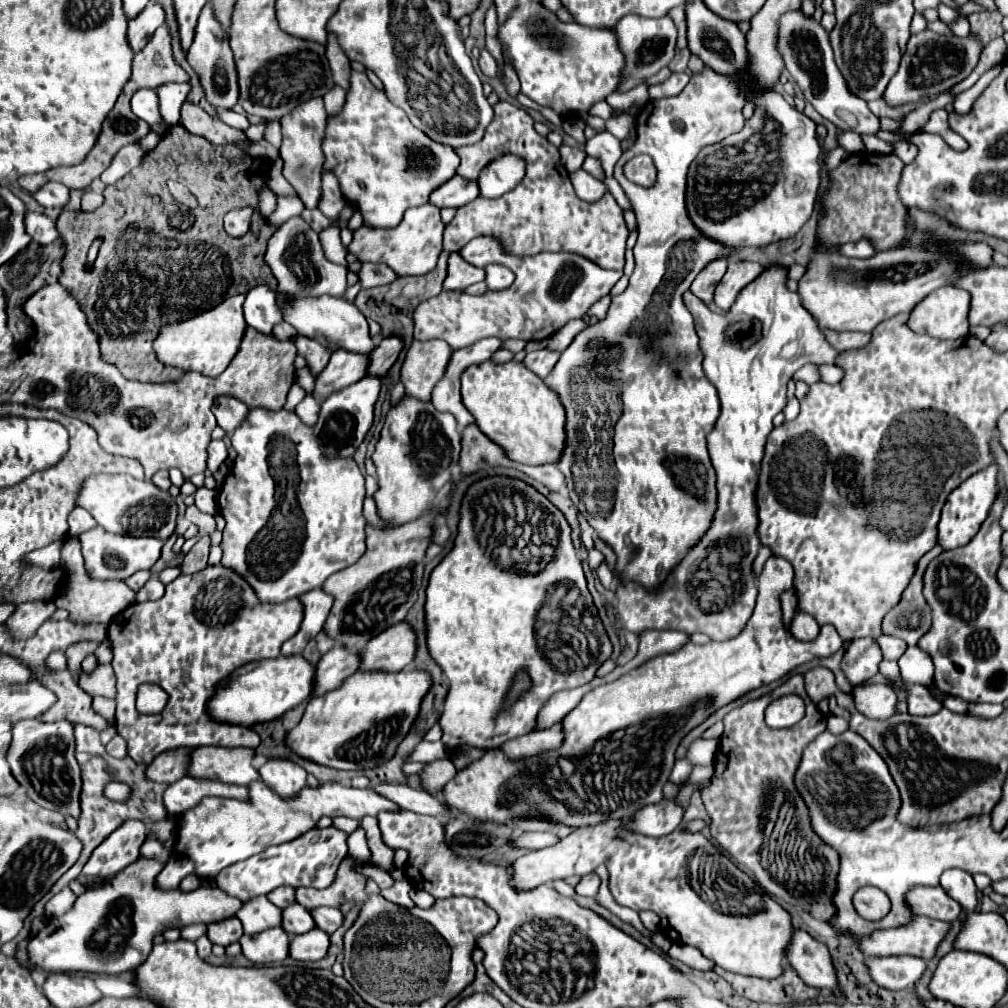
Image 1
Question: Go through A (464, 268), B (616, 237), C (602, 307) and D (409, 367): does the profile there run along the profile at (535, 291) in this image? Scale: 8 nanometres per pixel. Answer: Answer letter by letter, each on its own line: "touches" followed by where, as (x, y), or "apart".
A: touches (469, 262)
B: touches (540, 251)
C: touches (596, 301)
D: touches (436, 338)

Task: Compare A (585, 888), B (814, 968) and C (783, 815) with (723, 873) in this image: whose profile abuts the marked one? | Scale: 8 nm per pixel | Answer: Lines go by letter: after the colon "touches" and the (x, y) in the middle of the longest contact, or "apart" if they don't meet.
A: touches (585, 874)
B: touches (789, 941)
C: touches (748, 874)

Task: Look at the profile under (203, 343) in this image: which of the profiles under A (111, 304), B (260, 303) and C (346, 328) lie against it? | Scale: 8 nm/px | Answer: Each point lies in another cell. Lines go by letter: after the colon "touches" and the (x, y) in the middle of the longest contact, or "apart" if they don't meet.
A: touches (184, 321)
B: touches (242, 311)
C: apart

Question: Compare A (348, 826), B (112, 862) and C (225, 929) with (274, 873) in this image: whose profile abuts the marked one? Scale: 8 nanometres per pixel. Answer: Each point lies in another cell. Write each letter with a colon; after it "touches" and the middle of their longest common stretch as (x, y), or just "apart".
A: touches (339, 829)
B: apart
C: apart

